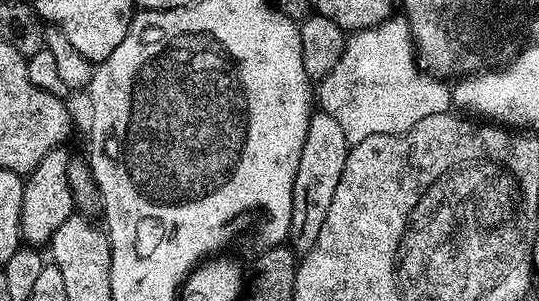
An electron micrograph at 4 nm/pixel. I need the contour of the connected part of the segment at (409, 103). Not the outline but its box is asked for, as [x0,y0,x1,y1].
[318,18,453,146]

